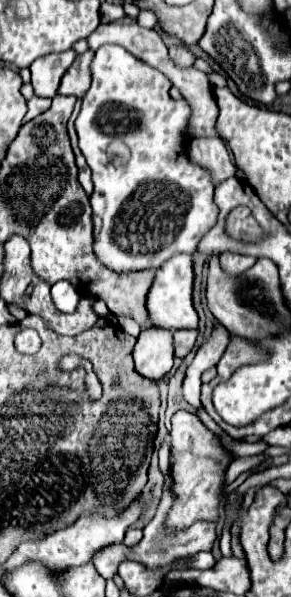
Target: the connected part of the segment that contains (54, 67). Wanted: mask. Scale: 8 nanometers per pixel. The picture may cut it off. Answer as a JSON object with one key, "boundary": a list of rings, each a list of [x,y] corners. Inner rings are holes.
{"boundary":[[[66,50],[60,54],[48,54],[48,56],[34,60],[30,66],[34,94],[44,96],[44,98],[54,98],[60,78],[70,68],[70,64],[74,62],[76,56],[78,54],[74,50]]]}

